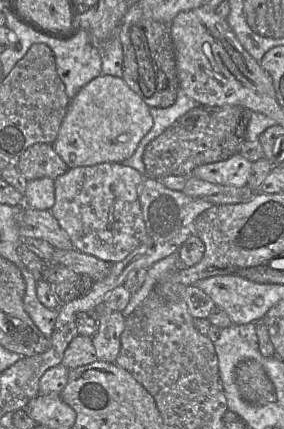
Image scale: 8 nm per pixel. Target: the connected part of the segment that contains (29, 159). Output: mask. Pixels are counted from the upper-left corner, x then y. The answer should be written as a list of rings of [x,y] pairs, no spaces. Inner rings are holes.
[[[36,143],[27,148],[18,160],[17,168],[28,181],[42,177],[56,179],[69,169],[48,143]]]

